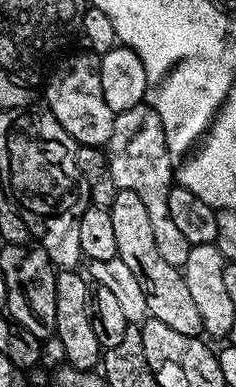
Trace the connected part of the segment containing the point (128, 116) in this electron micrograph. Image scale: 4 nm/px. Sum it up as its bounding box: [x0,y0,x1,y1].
[105,103,191,266]

